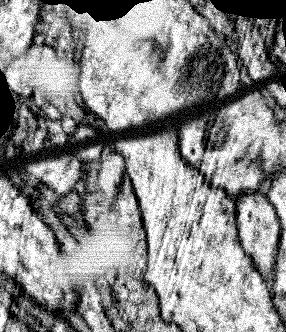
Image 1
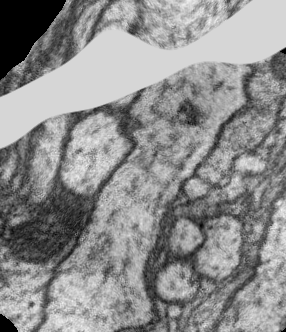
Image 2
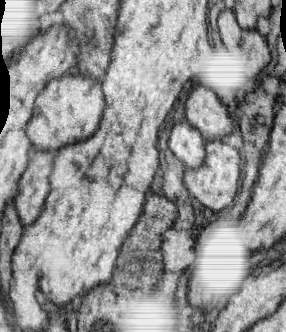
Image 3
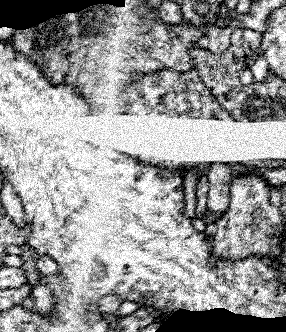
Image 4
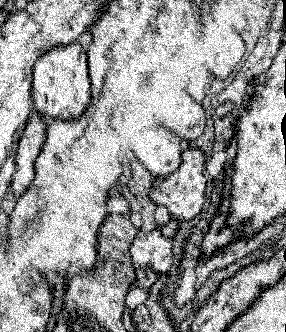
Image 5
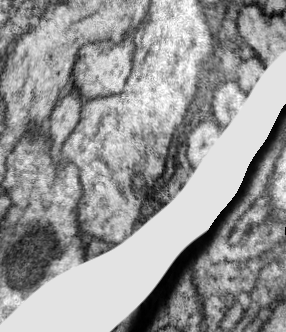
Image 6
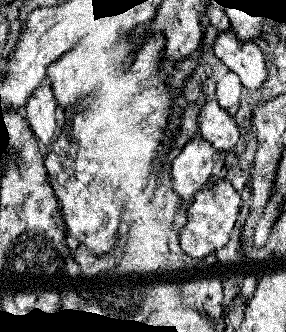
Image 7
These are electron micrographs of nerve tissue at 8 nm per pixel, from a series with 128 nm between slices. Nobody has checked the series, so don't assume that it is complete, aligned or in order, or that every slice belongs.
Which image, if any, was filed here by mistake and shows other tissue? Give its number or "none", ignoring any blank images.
4

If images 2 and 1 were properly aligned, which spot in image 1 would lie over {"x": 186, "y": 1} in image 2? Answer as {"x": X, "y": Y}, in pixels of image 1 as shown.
{"x": 239, "y": 305}

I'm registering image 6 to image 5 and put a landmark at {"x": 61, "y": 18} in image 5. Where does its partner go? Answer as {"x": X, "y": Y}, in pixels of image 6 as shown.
{"x": 107, "y": 27}

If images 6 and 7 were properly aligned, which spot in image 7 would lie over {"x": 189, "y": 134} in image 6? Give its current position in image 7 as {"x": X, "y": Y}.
{"x": 174, "y": 160}

